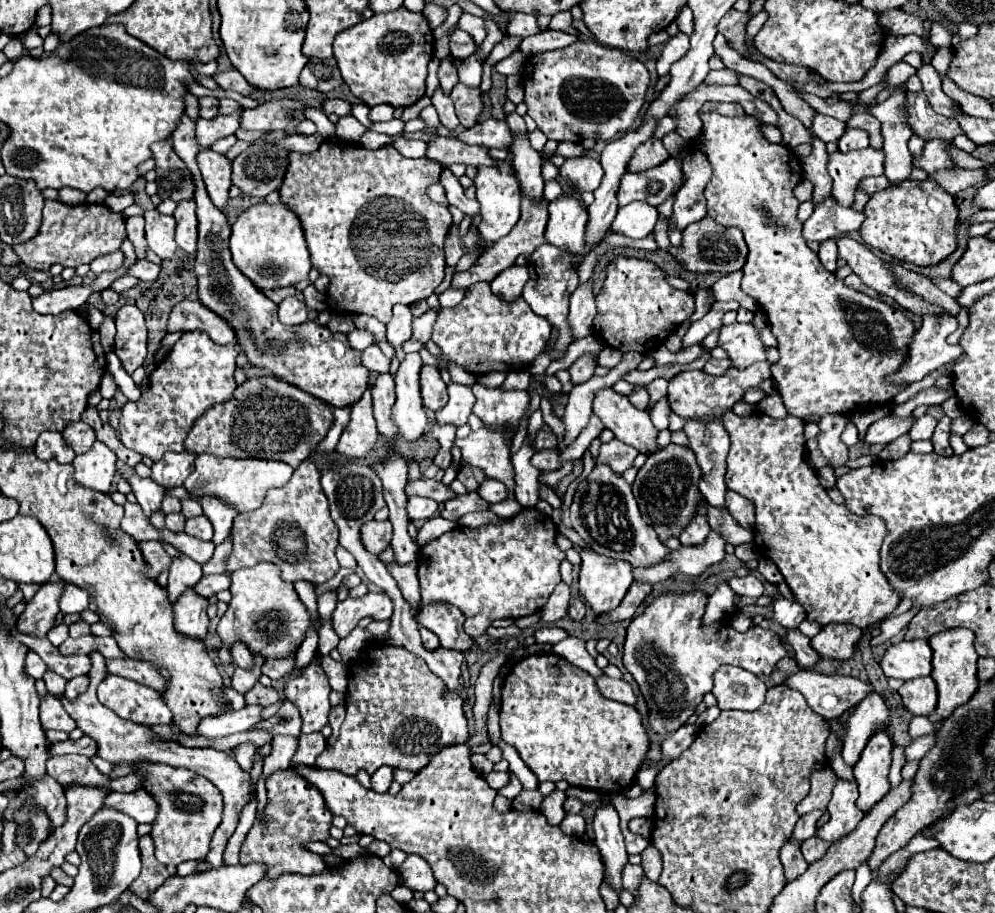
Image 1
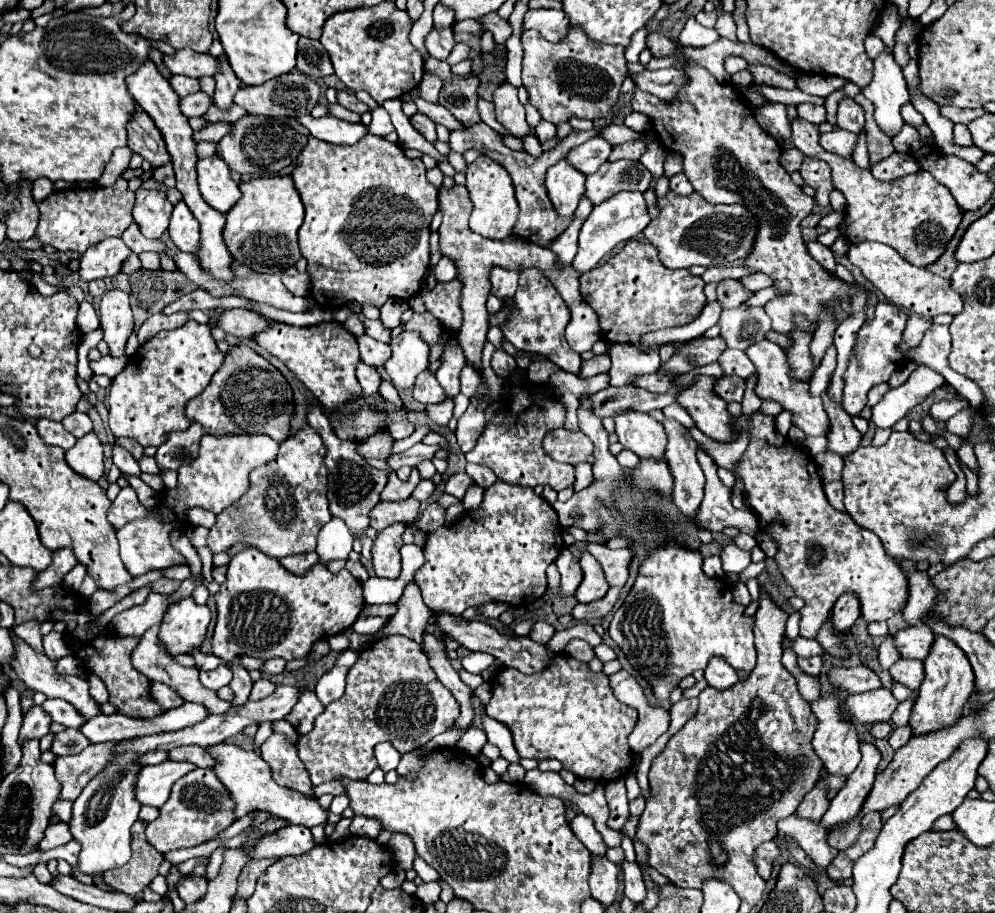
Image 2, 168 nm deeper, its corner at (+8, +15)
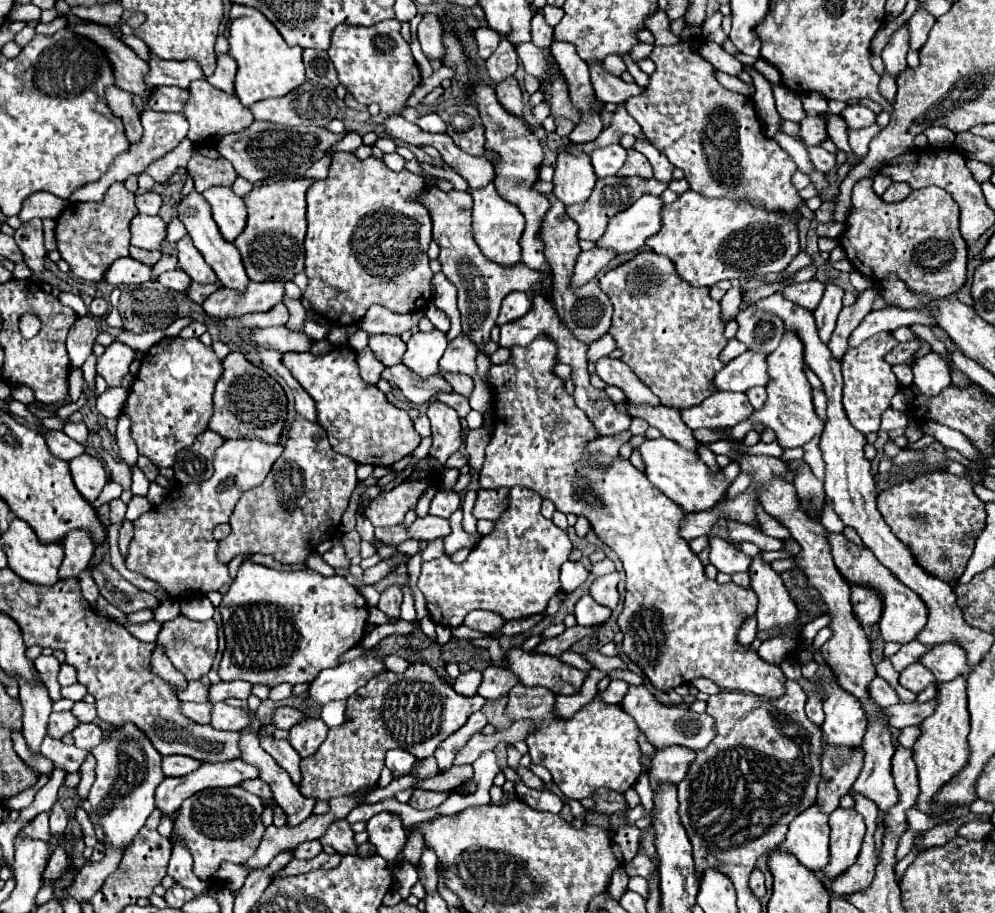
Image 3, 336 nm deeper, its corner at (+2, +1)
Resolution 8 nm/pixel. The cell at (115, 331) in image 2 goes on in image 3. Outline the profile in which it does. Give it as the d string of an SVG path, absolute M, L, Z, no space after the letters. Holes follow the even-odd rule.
M113 342L105 348L105 352L97 358L97 376L103 376L107 386L121 386L123 376L129 372L129 364L133 362L133 348Z

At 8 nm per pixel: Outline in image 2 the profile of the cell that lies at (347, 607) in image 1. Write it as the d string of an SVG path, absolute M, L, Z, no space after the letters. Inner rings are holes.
M245 548L231 558L227 580L215 594L215 602L217 602L217 624L213 632L213 654L225 662L245 654L263 660L277 656L285 660L305 658L305 654L317 640L341 634L345 628L349 628L357 620L361 608L365 606L361 594L361 582L355 580L347 570L331 574L325 566L315 564L305 576L295 576L289 570L285 570L277 560L271 560L257 548Z

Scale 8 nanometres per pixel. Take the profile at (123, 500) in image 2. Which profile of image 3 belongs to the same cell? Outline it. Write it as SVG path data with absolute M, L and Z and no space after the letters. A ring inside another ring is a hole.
M125 522L121 532L119 532L119 550L121 550L123 558L127 556L127 548L129 548L131 538L133 538L133 526L131 526L131 522Z

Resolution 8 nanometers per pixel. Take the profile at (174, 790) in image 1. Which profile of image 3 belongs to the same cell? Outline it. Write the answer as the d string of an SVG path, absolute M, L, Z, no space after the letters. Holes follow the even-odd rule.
M241 786L211 788L207 790L207 794L199 792L183 802L173 830L185 842L185 846L189 846L193 854L193 862L195 862L193 874L199 880L203 880L209 888L217 886L215 874L223 862L243 864L255 854L265 832L261 820L263 808L265 806L261 798L243 790Z

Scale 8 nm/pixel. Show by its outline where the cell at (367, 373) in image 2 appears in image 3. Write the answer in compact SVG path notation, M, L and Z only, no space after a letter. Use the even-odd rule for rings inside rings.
M363 348L357 352L357 362L361 368L361 376L365 378L365 382L369 384L377 384L377 380L381 378L381 372L385 370L385 364L381 364L375 354L371 352L371 348Z

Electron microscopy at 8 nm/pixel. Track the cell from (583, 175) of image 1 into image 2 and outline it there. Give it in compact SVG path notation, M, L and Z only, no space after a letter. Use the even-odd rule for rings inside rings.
M591 138L587 142L583 142L577 148L571 148L569 154L565 156L565 160L577 168L579 172L583 172L585 176L595 174L597 168L607 160L611 152L611 144L603 138Z

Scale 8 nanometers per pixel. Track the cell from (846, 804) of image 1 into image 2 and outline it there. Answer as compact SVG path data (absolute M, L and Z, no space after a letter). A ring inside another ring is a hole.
M821 696L817 702L811 704L817 720L819 720L819 728L815 732L813 738L813 748L817 752L817 756L823 760L823 766L827 770L827 774L833 776L849 776L853 774L853 770L857 768L859 760L861 760L861 752L859 752L859 736L857 730L851 722L847 722L845 718L841 718L839 712L839 702L835 696Z

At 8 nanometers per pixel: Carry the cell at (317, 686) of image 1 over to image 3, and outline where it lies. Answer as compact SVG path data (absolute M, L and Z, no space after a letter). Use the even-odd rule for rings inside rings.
M309 718L309 722L301 722L301 726L293 726L289 732L291 746L299 752L299 756L313 756L317 748L327 738L327 724L317 718Z

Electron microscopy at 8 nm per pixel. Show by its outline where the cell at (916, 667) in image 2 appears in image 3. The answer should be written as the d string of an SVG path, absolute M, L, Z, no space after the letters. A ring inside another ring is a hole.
M919 662L907 666L907 668L901 672L901 676L899 676L899 684L901 684L903 688L915 692L915 694L919 694L921 690L925 690L925 686L931 684L931 682L935 682L931 670L927 670L927 668L925 668L923 664L919 664Z

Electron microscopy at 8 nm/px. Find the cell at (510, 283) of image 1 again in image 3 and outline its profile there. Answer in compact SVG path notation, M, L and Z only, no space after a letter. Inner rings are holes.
M511 292L505 296L499 318L497 318L497 326L515 322L519 318L523 318L527 312L531 310L531 300L525 292Z

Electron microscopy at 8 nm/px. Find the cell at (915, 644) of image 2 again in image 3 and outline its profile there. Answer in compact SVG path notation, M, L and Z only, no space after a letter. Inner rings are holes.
M937 644L931 654L919 660L925 664L937 682L949 682L957 676L967 676L971 672L967 664L967 652L959 644Z

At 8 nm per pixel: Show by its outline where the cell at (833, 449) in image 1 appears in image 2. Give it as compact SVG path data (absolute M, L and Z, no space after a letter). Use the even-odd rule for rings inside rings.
M759 340L755 344L751 344L747 348L747 356L751 358L751 362L757 368L757 388L755 392L759 394L761 400L771 398L781 402L781 406L785 410L793 412L793 422L807 434L807 436L827 436L831 430L831 422L829 416L823 408L823 400L821 398L813 398L809 394L809 384L795 384L795 380L791 380L791 376L787 376L787 358L783 356L781 346L769 342L769 340Z

